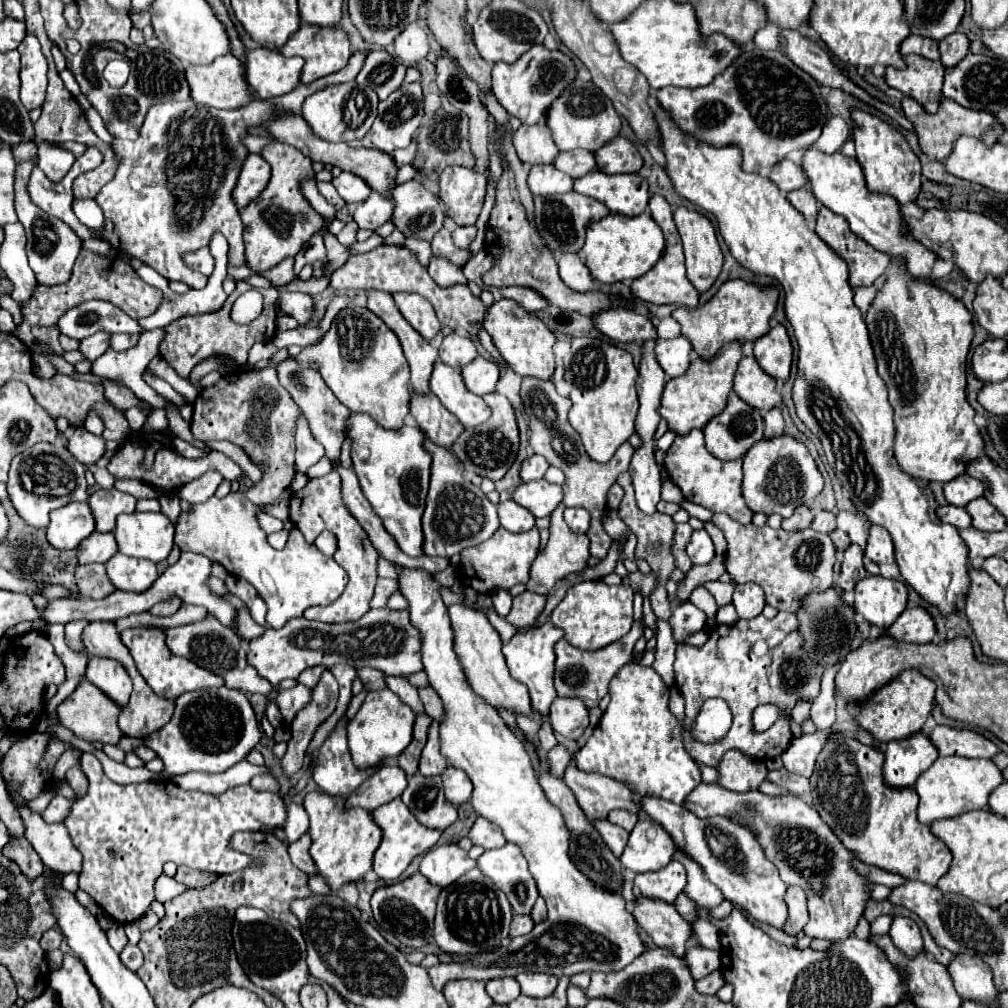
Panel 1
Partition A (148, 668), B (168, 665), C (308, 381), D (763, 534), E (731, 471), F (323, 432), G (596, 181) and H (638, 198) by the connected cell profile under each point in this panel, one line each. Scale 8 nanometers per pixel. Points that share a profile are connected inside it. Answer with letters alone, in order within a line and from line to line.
A B
C F
D
E
G H

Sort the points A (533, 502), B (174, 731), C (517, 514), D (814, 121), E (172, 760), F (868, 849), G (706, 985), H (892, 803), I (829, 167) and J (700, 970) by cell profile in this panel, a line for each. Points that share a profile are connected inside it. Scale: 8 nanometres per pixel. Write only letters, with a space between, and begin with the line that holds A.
A
B E
C
D
F H
G
I
J

